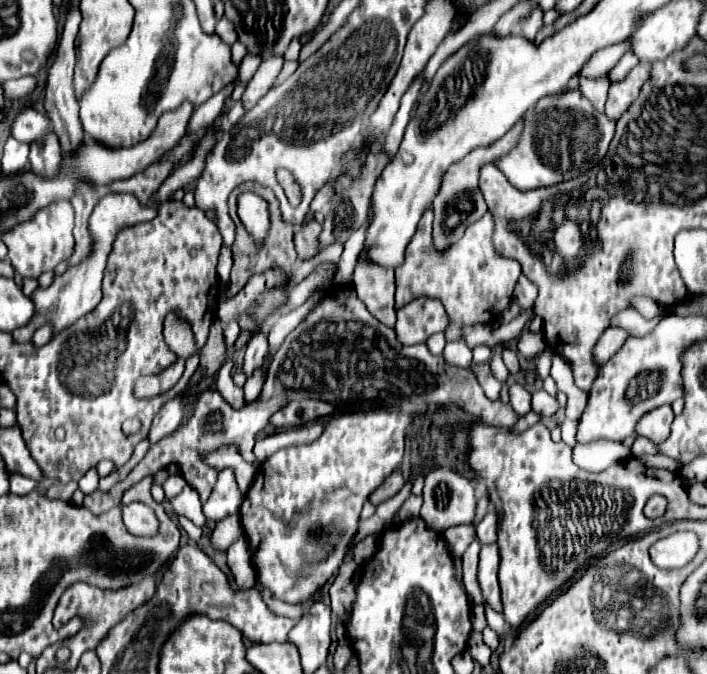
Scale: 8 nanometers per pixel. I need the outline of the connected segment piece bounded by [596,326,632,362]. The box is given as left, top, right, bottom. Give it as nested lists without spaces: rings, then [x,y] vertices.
[[[612,326],[606,330],[606,334],[600,336],[600,342],[596,344],[596,358],[600,358],[600,362],[608,362],[616,350],[620,350],[622,342],[626,342],[632,334],[624,328],[618,328],[618,326]]]

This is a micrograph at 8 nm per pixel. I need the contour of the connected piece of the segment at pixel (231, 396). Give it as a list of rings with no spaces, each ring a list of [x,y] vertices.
[[[230,359],[222,366],[216,386],[218,386],[220,394],[224,396],[224,400],[226,400],[232,408],[242,408],[242,406],[246,404],[246,400],[244,400],[244,390],[234,384],[231,374],[235,365],[236,363]]]

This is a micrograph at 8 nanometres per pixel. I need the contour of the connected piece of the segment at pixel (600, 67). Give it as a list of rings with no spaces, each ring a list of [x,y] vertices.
[[[628,40],[600,50],[600,54],[594,54],[592,62],[588,62],[588,66],[584,66],[584,70],[580,72],[580,76],[596,78],[596,76],[606,74],[608,70],[614,68],[614,64],[616,64],[628,50],[630,50],[630,42],[628,42]]]

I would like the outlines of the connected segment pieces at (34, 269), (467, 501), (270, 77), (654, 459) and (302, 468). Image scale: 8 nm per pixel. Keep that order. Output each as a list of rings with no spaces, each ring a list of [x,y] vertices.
[[[60,202],[60,206],[48,206],[48,210],[36,214],[36,218],[32,222],[20,224],[16,230],[8,232],[2,240],[8,246],[8,258],[14,266],[14,270],[22,278],[38,280],[40,274],[54,270],[62,260],[68,260],[72,256],[75,246],[74,236],[72,236],[74,218],[72,204]]]
[[[448,468],[432,470],[426,476],[424,504],[420,510],[420,518],[426,522],[428,528],[442,534],[444,530],[452,528],[452,526],[470,524],[474,518],[474,510],[476,510],[476,498],[474,498],[474,484],[470,480],[466,480],[464,476],[460,476],[458,472],[452,472]]]
[[[268,56],[262,60],[260,68],[252,76],[252,80],[248,82],[246,92],[242,96],[242,104],[244,104],[246,112],[252,110],[256,106],[256,102],[276,84],[282,66],[284,66],[284,56]]]
[[[640,456],[640,462],[644,462],[648,468],[660,468],[660,470],[670,470],[670,472],[680,470],[680,462],[668,456]]]
[[[394,410],[340,416],[330,420],[328,430],[312,444],[282,448],[262,462],[262,474],[258,468],[244,496],[246,506],[240,506],[240,524],[250,544],[250,564],[256,570],[256,580],[272,592],[272,598],[286,604],[304,604],[336,574],[348,556],[352,538],[358,534],[364,502],[402,462],[404,438],[410,422],[412,414]]]

